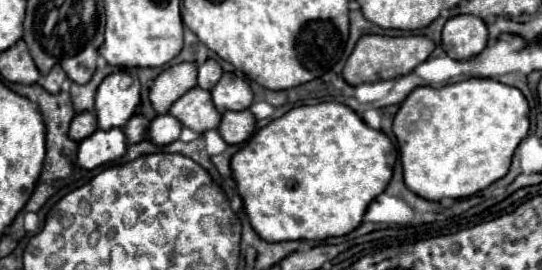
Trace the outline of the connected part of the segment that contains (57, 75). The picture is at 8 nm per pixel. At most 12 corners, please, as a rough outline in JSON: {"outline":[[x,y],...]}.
{"outline":[[52,67],[42,87],[48,93],[60,93],[66,75],[62,67]]}

